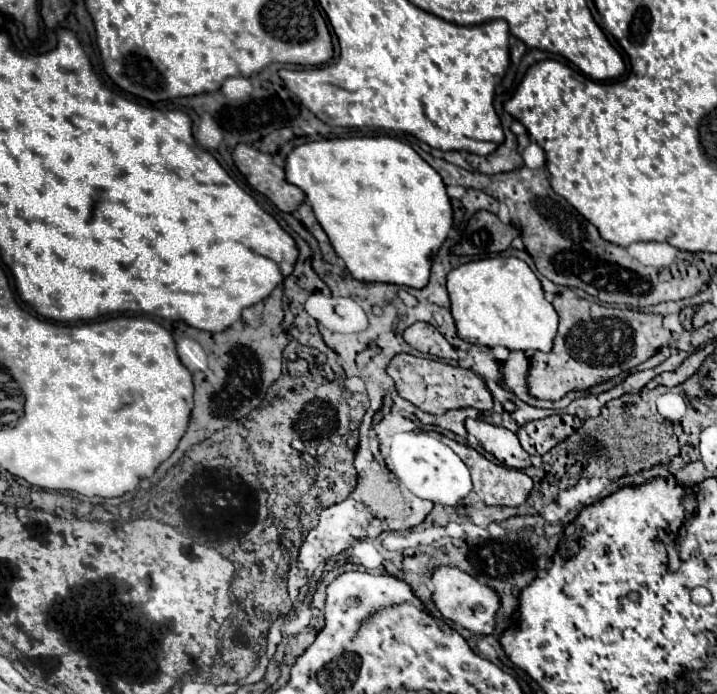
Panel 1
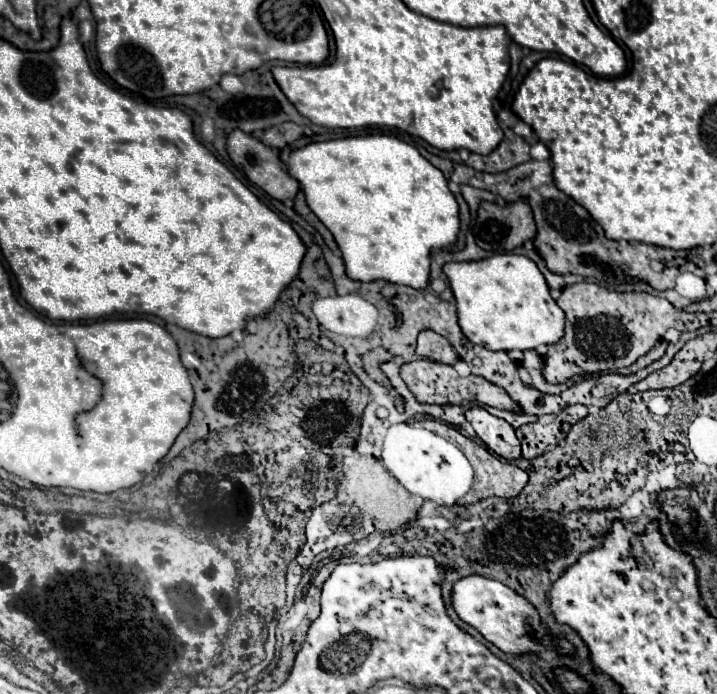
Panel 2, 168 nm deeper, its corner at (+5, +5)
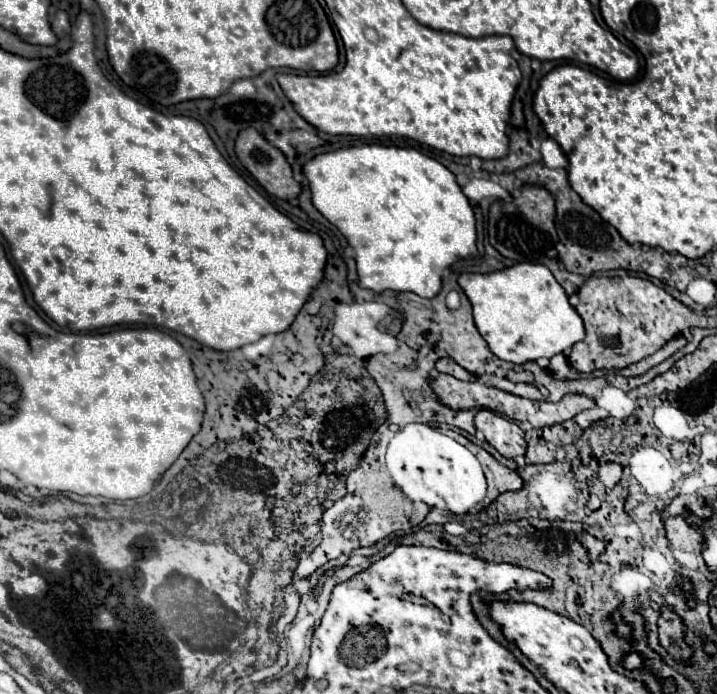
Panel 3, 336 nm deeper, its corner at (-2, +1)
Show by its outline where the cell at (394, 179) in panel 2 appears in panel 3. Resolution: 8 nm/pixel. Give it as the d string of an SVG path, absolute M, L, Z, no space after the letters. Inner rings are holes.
M379 144L349 146L315 156L303 166L303 174L309 180L313 206L331 224L335 224L355 248L361 288L369 288L373 292L407 290L423 298L435 298L441 290L443 270L457 260L477 256L475 214L453 172L413 148Z

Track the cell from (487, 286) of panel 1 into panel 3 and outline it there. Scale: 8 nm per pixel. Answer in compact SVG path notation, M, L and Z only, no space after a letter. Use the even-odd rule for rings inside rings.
M521 262L493 274L463 274L461 288L473 304L473 318L479 334L491 352L513 364L537 358L551 358L585 338L583 320L569 304L563 286L543 264Z

